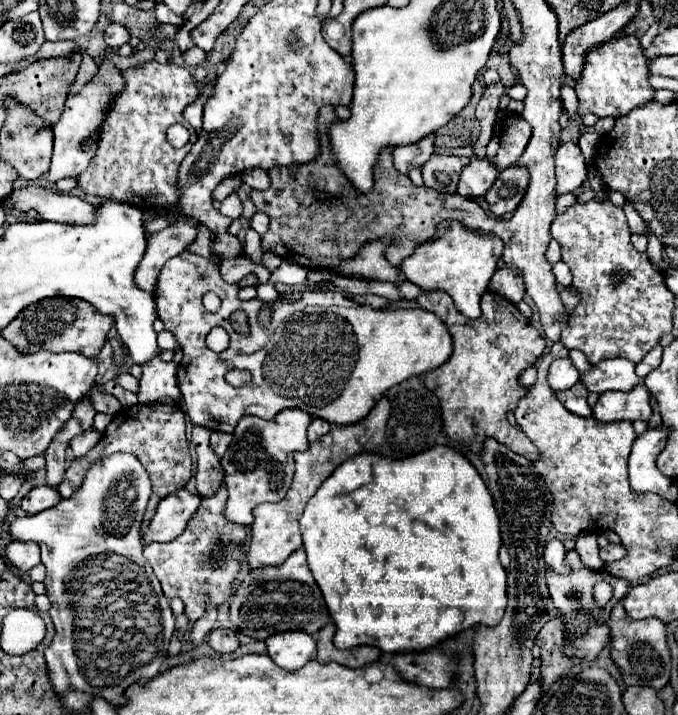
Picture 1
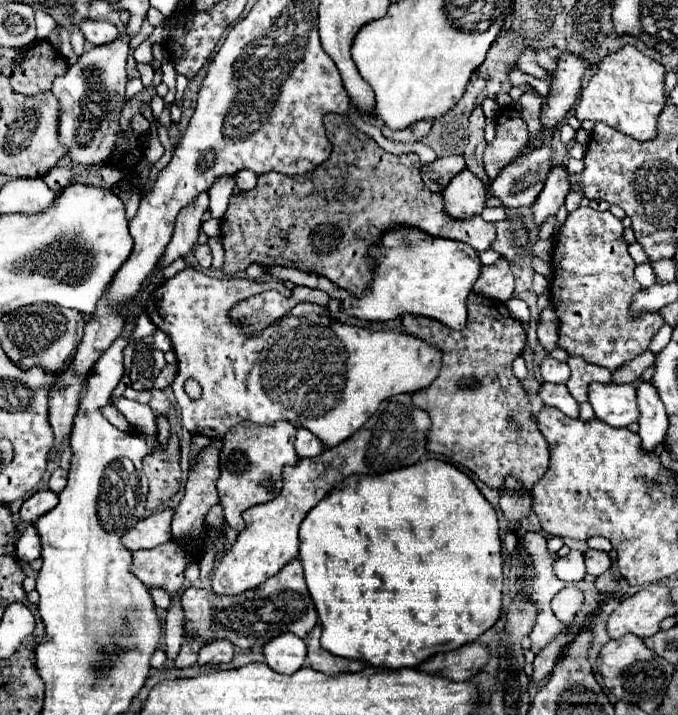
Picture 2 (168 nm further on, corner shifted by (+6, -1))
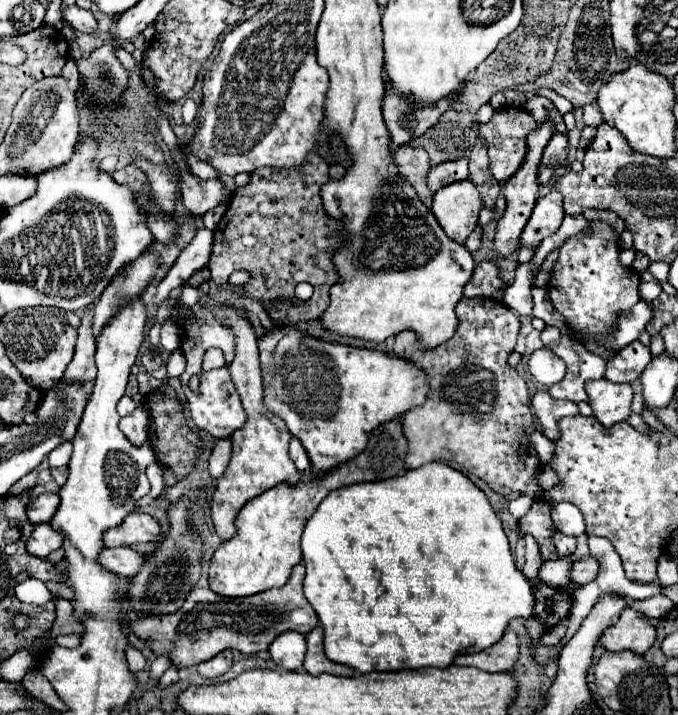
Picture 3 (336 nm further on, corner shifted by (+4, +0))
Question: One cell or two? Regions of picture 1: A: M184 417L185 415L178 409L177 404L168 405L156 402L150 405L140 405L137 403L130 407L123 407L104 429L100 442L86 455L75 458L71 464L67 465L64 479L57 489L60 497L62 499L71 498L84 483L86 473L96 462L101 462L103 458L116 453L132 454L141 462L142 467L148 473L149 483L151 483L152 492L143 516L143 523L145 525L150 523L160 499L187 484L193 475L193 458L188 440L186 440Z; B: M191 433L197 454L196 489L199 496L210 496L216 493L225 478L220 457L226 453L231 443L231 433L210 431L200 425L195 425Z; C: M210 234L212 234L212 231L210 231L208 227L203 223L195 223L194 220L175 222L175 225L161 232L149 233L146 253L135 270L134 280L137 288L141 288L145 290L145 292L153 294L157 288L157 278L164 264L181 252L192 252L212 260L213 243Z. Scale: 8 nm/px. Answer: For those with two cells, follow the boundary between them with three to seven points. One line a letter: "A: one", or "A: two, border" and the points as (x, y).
A: one
B: two, border (211, 431), (208, 443), (210, 448), (219, 457)
C: two, border (196, 223), (195, 235), (185, 248), (186, 250)

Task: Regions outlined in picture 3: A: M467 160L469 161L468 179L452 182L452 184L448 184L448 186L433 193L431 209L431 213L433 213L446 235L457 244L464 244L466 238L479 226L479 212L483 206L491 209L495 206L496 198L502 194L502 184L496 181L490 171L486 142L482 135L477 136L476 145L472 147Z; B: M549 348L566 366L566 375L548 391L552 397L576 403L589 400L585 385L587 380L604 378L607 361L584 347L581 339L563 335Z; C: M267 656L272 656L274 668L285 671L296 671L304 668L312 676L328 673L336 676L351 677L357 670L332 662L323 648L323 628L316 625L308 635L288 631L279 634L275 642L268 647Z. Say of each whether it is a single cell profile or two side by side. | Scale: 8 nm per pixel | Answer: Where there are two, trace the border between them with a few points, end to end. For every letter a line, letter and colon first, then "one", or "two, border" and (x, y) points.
A: two, border (468, 179), (479, 192), (480, 202), (483, 205)
B: one
C: two, border (305, 635), (306, 649), (303, 666)

